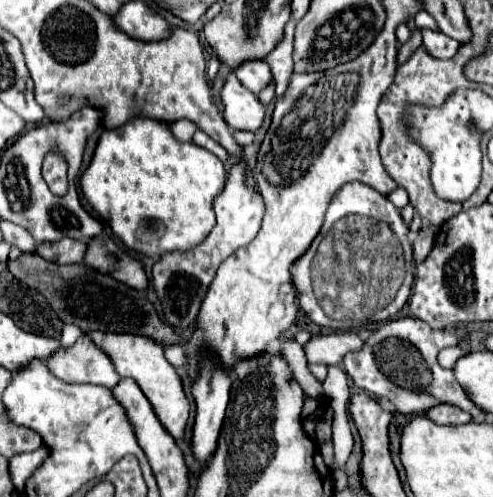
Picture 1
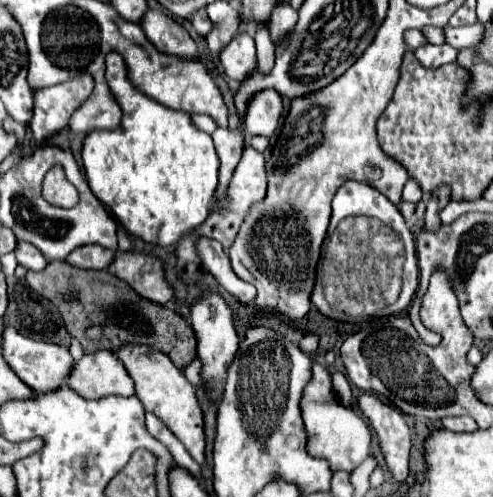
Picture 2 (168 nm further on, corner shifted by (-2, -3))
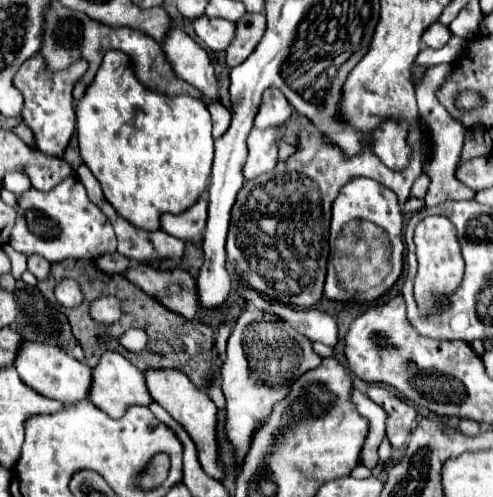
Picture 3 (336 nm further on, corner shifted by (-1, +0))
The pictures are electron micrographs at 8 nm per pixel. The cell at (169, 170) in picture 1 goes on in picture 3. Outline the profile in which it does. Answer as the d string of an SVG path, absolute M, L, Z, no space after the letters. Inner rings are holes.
M108 51L104 61L88 85L82 99L74 101L76 109L76 135L80 143L80 155L100 181L104 197L114 209L124 215L136 227L156 231L160 229L162 213L182 213L204 193L210 177L214 139L212 121L206 103L190 95L164 95L148 89L136 77L134 65L122 51Z

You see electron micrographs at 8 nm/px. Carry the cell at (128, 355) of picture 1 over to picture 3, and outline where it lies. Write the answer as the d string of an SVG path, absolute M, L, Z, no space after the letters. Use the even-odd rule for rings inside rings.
M148 369L146 373L146 383L152 399L162 405L178 423L184 425L184 429L190 433L192 441L196 443L198 457L202 469L216 481L224 479L224 463L220 461L220 449L218 449L218 439L216 439L216 423L218 423L218 409L212 403L212 399L196 389L192 381L186 375L180 375L176 369Z

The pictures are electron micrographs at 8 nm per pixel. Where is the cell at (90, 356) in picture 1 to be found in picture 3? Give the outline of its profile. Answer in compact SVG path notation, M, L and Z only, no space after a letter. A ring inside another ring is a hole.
M104 353L100 363L94 367L94 373L92 373L92 391L90 391L90 399L92 403L106 411L112 419L120 419L128 407L132 405L150 405L152 399L150 399L150 393L146 389L146 379L144 379L144 373L134 367L132 363L128 363L128 359L124 359L124 355L120 353Z

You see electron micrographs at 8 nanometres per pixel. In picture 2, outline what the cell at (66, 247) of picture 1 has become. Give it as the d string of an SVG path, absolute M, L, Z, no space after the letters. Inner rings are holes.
M79 246L77 250L73 250L73 254L69 254L67 262L71 266L81 266L81 268L91 268L91 270L105 270L111 260L113 260L115 252L109 248L101 248L101 246Z

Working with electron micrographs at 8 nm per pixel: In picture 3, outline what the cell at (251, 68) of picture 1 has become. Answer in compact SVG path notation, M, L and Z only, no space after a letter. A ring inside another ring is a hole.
M200 15L192 21L196 35L204 41L204 45L212 51L224 51L234 37L234 23L224 19L212 19L208 15Z

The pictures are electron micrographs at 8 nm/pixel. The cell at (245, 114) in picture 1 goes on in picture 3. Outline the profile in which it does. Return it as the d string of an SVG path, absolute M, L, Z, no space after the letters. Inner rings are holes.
M270 87L264 91L262 105L254 119L254 127L266 129L272 125L284 125L290 119L290 115L292 115L292 105L288 103L286 95L280 89Z

